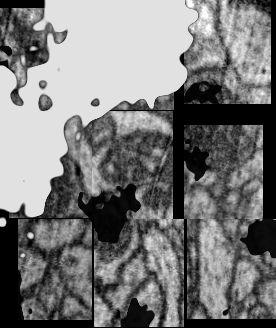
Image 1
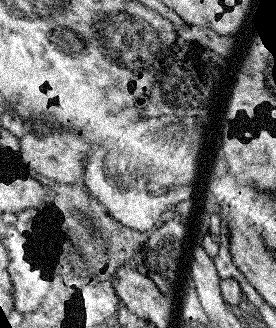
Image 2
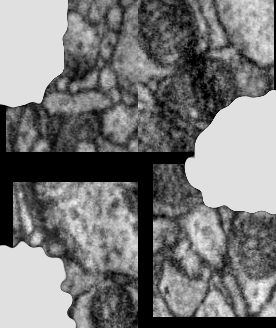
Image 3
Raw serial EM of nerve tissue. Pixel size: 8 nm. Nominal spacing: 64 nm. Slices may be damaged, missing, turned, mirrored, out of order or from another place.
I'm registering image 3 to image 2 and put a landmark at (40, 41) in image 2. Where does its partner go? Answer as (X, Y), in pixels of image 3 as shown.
(118, 193)

